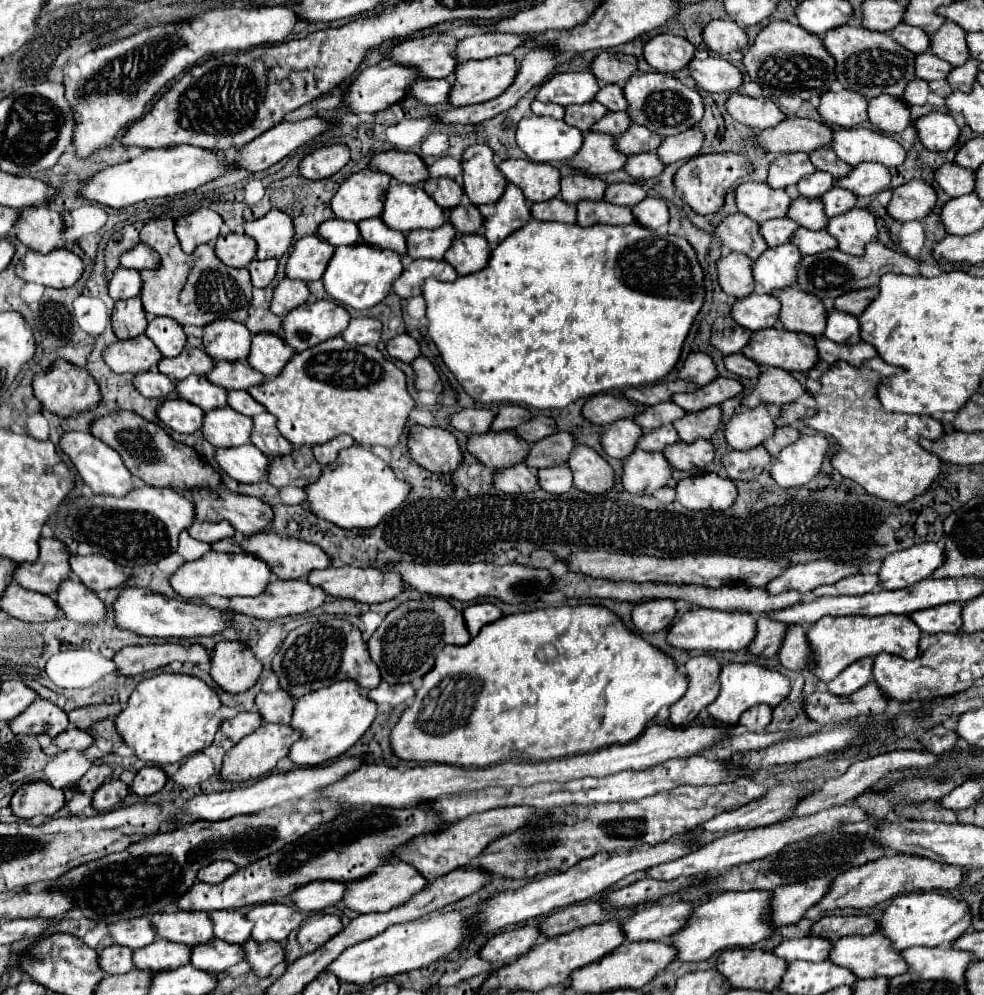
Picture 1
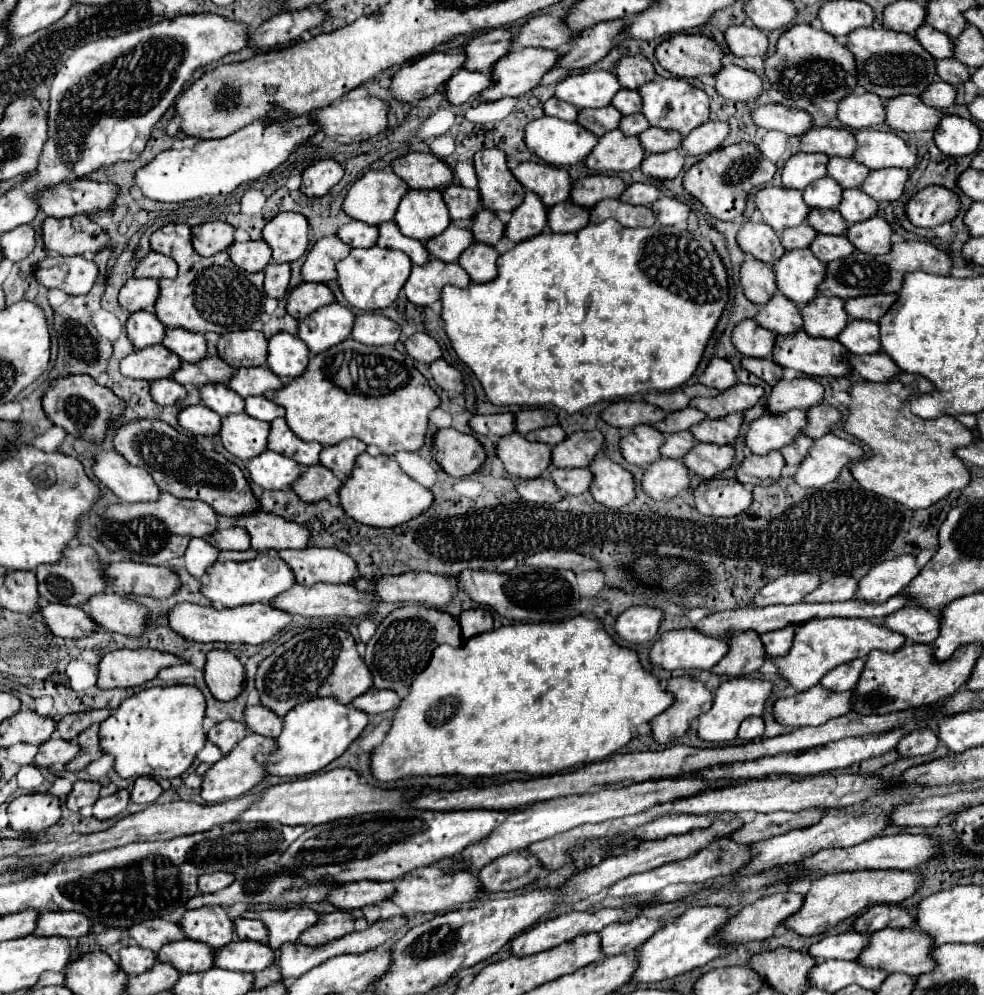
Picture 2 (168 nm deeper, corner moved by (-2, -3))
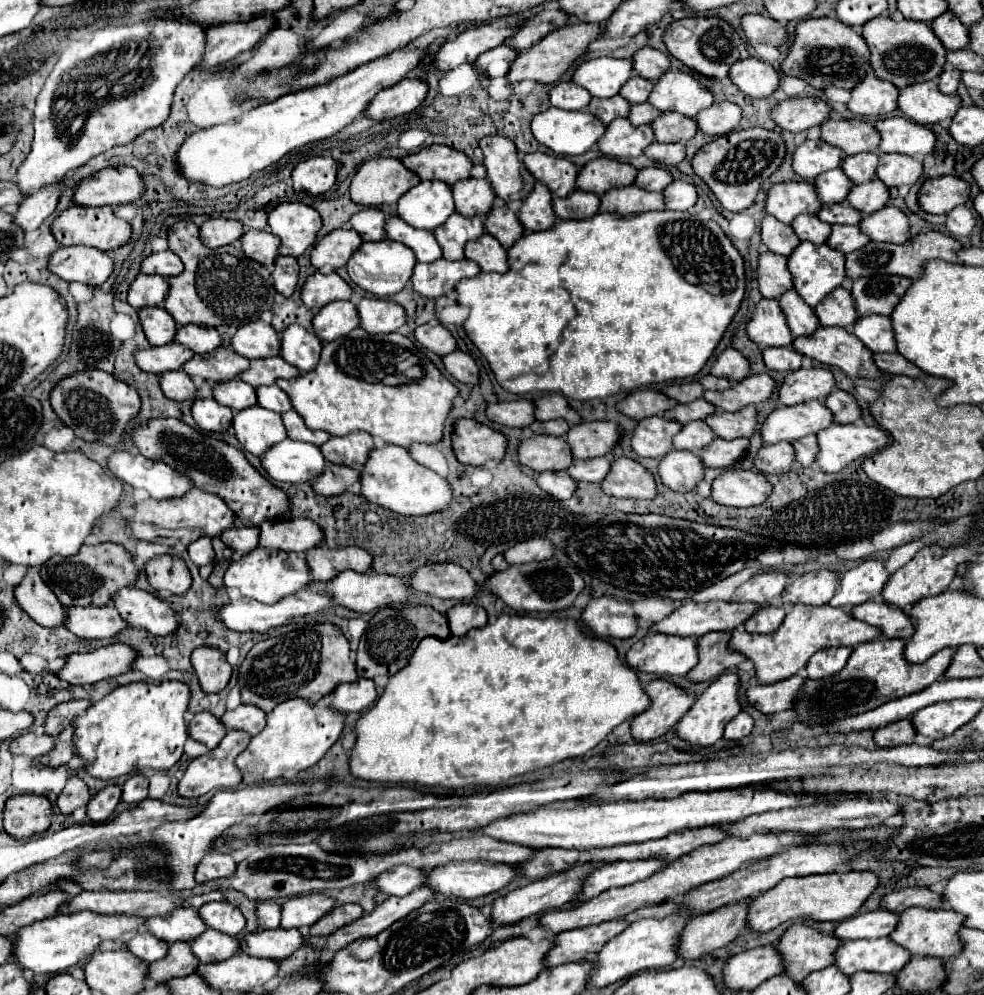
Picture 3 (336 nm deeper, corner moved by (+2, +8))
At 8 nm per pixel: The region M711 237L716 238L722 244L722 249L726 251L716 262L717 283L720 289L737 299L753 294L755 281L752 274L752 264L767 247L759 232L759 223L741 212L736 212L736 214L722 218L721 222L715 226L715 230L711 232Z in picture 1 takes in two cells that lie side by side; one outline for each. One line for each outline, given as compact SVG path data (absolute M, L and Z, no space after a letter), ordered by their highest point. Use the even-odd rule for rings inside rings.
M741 212L722 218L711 232L711 237L722 244L724 251L744 254L753 261L767 247L759 232L759 223Z
M724 252L716 262L720 289L737 299L753 294L752 264L753 260L744 254Z

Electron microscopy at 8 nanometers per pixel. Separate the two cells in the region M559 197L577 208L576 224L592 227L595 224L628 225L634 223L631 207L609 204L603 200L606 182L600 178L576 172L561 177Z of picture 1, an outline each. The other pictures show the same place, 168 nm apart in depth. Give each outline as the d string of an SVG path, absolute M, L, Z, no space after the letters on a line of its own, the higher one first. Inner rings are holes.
M576 172L561 177L560 187L559 197L567 204L576 205L581 200L602 200L607 185L598 177Z
M581 200L576 205L576 224L592 227L595 224L628 225L634 223L631 207L609 204L606 201Z

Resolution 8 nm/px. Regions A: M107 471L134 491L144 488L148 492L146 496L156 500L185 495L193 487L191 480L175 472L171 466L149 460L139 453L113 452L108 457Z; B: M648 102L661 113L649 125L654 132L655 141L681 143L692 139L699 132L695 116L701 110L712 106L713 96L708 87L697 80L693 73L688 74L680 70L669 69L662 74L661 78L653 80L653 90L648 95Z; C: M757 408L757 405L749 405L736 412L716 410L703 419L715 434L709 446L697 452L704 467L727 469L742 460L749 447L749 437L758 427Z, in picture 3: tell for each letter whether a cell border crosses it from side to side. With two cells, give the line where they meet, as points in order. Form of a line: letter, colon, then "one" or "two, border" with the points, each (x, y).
A: one
B: two, border (661, 113), (663, 111), (675, 111), (694, 119)
C: two, border (715, 437), (732, 439), (745, 436), (748, 438)

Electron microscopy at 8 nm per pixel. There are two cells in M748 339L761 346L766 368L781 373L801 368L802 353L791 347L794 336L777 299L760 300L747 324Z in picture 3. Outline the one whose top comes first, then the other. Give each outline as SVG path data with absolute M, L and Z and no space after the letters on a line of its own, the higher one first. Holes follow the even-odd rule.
M777 299L760 300L745 325L745 331L748 339L761 349L791 346L795 340Z
M791 346L767 347L762 349L762 359L769 370L787 373L801 368L802 353Z

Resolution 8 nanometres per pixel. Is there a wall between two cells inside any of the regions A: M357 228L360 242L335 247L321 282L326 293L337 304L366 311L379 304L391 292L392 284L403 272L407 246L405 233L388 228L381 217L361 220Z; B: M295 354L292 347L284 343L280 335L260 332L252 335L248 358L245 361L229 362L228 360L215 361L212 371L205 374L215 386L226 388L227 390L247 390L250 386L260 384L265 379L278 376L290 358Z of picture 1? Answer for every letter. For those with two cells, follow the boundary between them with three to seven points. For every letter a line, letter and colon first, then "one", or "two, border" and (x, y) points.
A: two, border (360, 242), (375, 247), (391, 249), (404, 259)
B: two, border (244, 361), (255, 369), (265, 378)

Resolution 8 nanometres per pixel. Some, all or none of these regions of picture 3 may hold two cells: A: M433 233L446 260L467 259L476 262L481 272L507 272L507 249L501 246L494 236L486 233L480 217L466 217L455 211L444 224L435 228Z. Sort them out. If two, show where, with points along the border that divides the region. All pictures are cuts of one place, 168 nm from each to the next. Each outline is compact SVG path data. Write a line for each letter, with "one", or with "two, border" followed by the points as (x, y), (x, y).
A: two, border (484, 230), (464, 246), (463, 253), (465, 258)

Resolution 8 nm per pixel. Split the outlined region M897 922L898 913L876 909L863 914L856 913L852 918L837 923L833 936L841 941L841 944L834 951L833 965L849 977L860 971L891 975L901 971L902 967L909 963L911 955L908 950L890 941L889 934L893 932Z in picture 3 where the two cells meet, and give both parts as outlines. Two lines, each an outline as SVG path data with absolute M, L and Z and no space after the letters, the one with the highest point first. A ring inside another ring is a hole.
M884 909L855 914L852 918L837 923L833 936L838 941L876 940L889 937L898 922L898 913Z
M889 937L860 939L841 941L834 951L833 965L849 977L860 971L894 975L910 958L910 952L894 944Z

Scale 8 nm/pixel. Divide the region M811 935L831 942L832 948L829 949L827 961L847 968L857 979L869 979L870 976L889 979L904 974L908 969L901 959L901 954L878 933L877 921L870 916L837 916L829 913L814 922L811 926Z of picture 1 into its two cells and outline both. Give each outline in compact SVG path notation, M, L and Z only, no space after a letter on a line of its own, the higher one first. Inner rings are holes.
M832 913L814 922L811 935L829 942L846 936L866 936L877 931L877 921L867 915L837 916Z
M878 931L866 936L846 936L831 942L827 961L847 968L857 979L869 979L870 976L893 978L899 974L904 974L908 966L901 959L901 954L891 947L889 941L883 938Z

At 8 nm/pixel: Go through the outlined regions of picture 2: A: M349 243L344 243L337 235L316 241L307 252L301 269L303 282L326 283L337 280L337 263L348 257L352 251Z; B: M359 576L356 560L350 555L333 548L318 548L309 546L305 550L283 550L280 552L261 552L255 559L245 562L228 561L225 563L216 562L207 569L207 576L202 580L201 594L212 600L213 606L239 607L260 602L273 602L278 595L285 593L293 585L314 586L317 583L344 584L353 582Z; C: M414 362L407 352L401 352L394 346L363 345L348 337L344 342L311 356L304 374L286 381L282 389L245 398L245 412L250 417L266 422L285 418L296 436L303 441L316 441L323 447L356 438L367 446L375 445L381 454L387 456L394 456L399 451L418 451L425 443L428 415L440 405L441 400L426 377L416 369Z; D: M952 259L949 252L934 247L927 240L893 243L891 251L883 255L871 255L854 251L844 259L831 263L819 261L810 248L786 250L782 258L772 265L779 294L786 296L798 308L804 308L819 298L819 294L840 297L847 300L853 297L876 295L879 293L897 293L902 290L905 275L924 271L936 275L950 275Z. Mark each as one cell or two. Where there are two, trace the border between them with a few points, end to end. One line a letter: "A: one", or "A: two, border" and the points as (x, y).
A: one
B: two, border (278, 552), (290, 567), (297, 583)
C: two, border (262, 396), (280, 404), (284, 408), (285, 417)
D: two, border (827, 264), (825, 278), (818, 286), (820, 292)

